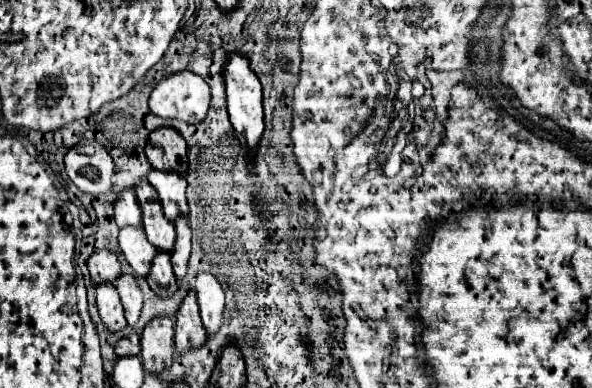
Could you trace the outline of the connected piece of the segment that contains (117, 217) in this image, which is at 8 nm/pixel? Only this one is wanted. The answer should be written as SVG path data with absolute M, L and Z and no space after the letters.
M124 189L118 193L114 201L114 221L118 227L126 227L126 225L142 227L142 211L134 189Z

